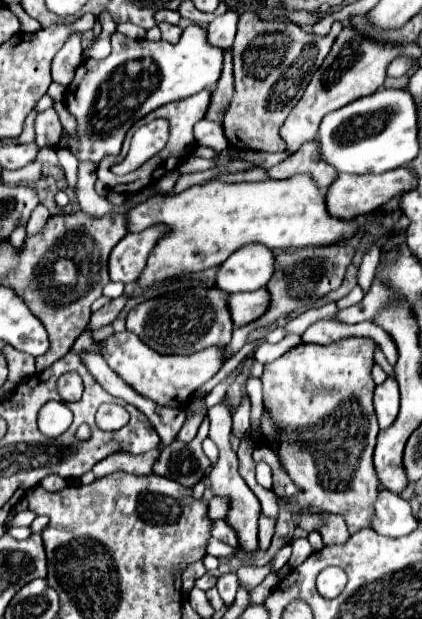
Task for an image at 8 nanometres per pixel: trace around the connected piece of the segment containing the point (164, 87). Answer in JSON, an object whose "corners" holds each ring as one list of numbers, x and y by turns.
{"corners":[[194,24,182,32,182,38,178,44,168,44,164,40,158,40,158,42,132,40,120,32,114,32,112,54,104,60,94,60,94,58,88,58,88,62,84,60,76,70,72,90,70,86,66,88,64,104,68,112,76,118,76,136,62,132,62,136,68,142,68,150,78,158,78,162,92,162,92,164,100,164,100,160,104,160,106,156,118,156,122,148,122,140,136,120,144,118,146,114,154,112,156,108,164,104,184,100,202,90,210,90,220,78,222,56,224,56,224,50,212,48,206,42,206,30]]}

